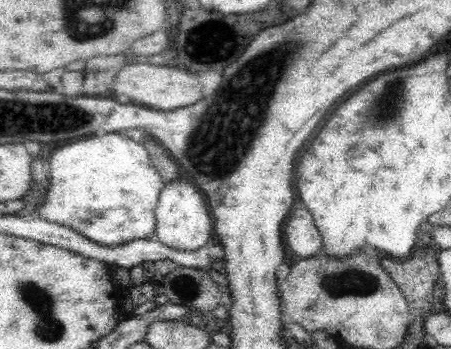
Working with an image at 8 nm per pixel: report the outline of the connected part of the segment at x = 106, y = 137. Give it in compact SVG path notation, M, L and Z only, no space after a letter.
M114 132L90 135L57 148L48 161L46 199L36 217L72 229L102 247L146 239L156 231L153 209L163 179L142 144Z

